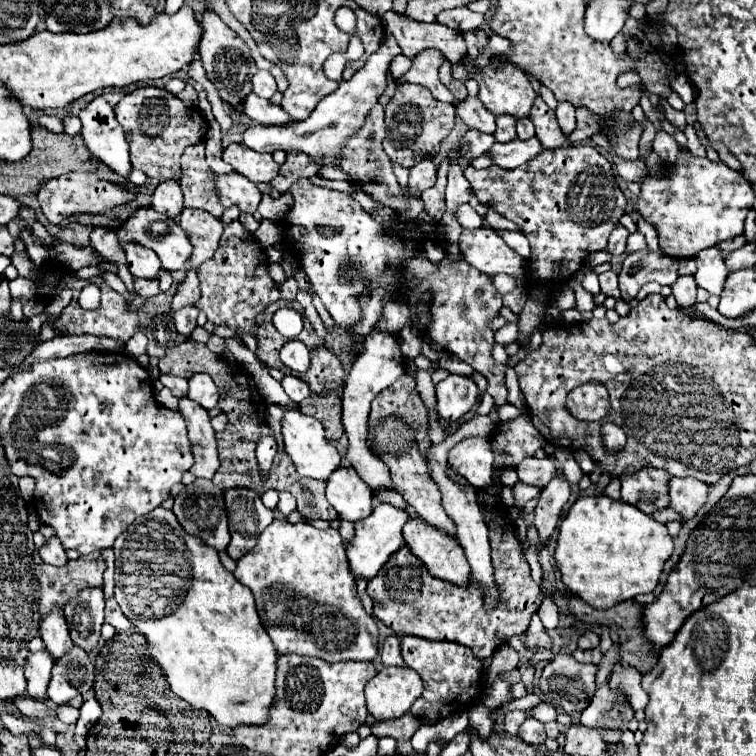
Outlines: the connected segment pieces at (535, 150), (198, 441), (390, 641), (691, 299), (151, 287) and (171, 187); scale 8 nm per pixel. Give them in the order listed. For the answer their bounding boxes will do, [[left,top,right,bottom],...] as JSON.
[[491,137,543,169],[179,395,219,479],[381,635,403,665],[671,275,697,307],[135,279,159,297],[151,181,183,217]]

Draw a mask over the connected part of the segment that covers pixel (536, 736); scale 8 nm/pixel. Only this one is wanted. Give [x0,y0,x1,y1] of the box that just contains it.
[519,719,547,745]

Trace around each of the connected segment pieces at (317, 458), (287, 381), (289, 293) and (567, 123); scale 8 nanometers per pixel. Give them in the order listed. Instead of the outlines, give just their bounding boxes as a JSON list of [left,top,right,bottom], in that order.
[[281,407,341,481],[281,375,311,403],[279,277,299,301],[555,101,575,135]]

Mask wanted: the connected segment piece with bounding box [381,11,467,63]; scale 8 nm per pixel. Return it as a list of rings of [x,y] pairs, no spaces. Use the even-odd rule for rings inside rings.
[[[387,11],[381,21],[389,33],[395,35],[403,55],[415,57],[423,49],[439,49],[451,63],[459,63],[465,57],[465,41],[461,31],[441,23],[423,23],[407,17],[405,13]]]

